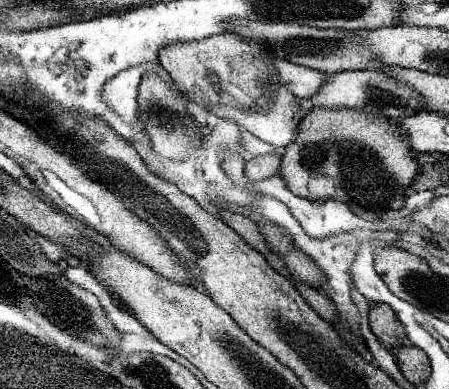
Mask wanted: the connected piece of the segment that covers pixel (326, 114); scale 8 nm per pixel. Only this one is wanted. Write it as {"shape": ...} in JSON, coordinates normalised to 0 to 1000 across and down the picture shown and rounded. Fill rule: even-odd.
{"shape":[[[688,278],[670,308],[657,365],[635,380],[626,452],[657,504],[684,509],[693,442],[724,442],[751,468],[746,514],[773,524],[808,566],[849,566],[857,545],[902,530],[906,488],[933,422],[906,380],[906,355],[880,314],[844,288],[800,288],[791,278]]]}

